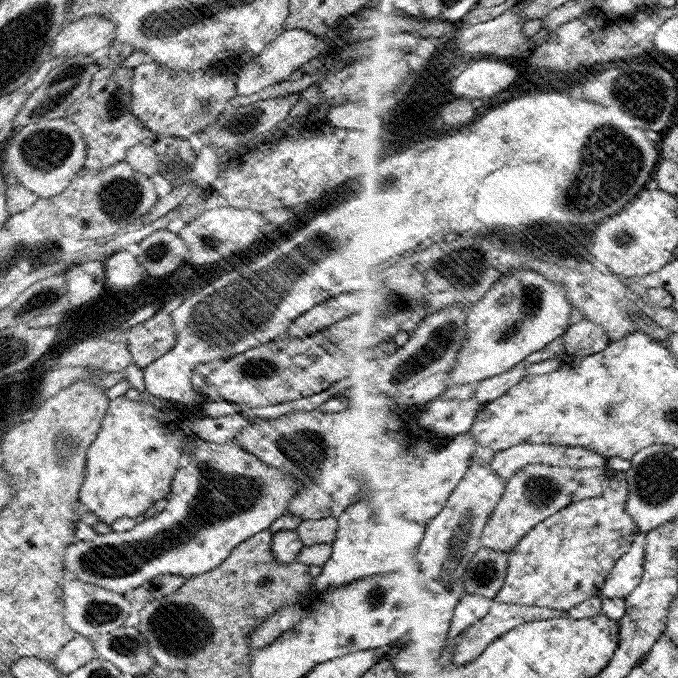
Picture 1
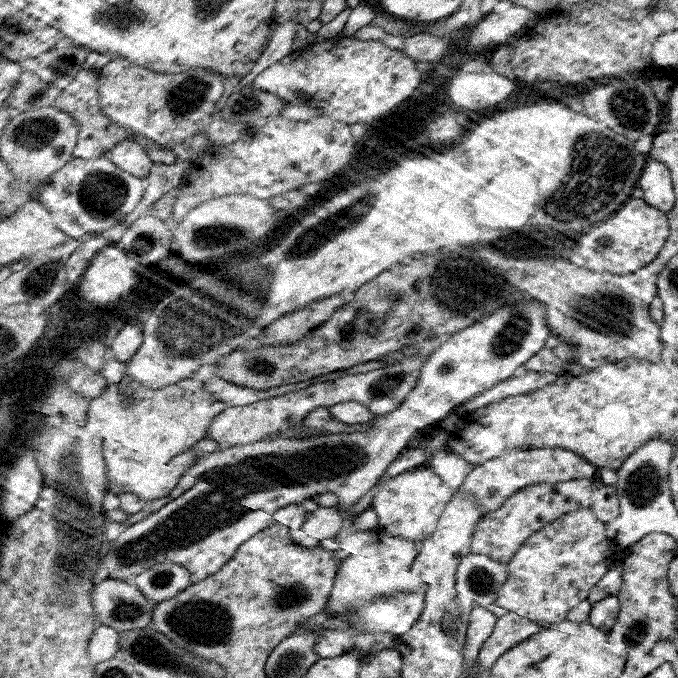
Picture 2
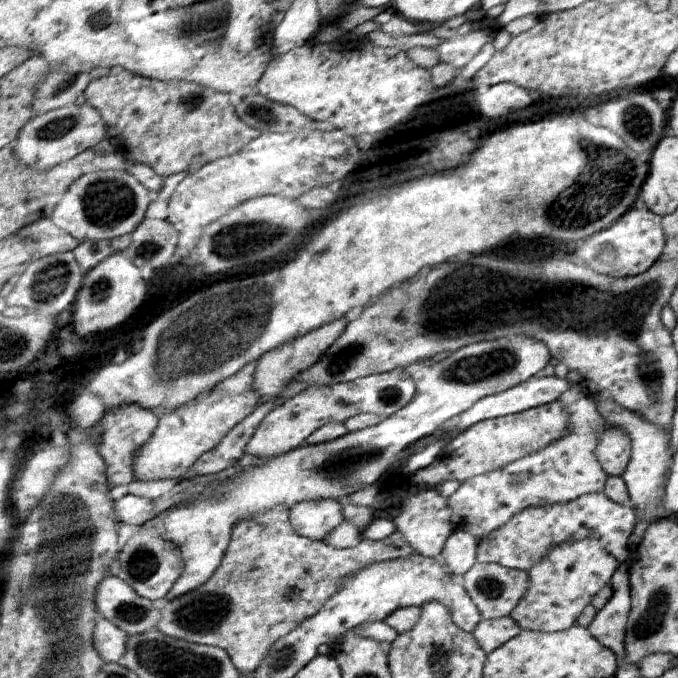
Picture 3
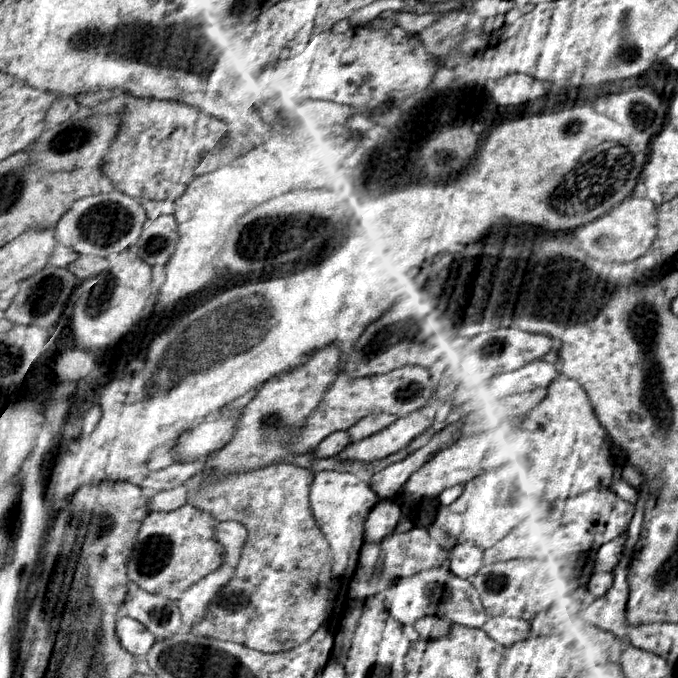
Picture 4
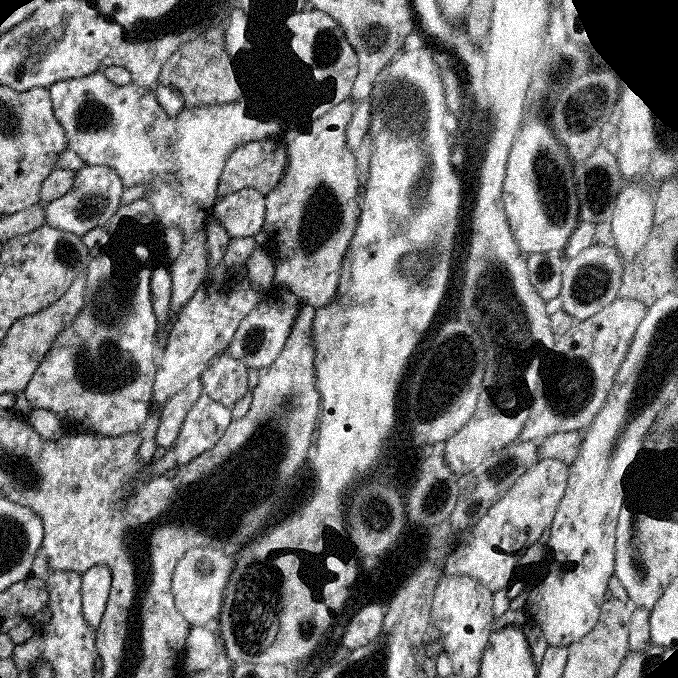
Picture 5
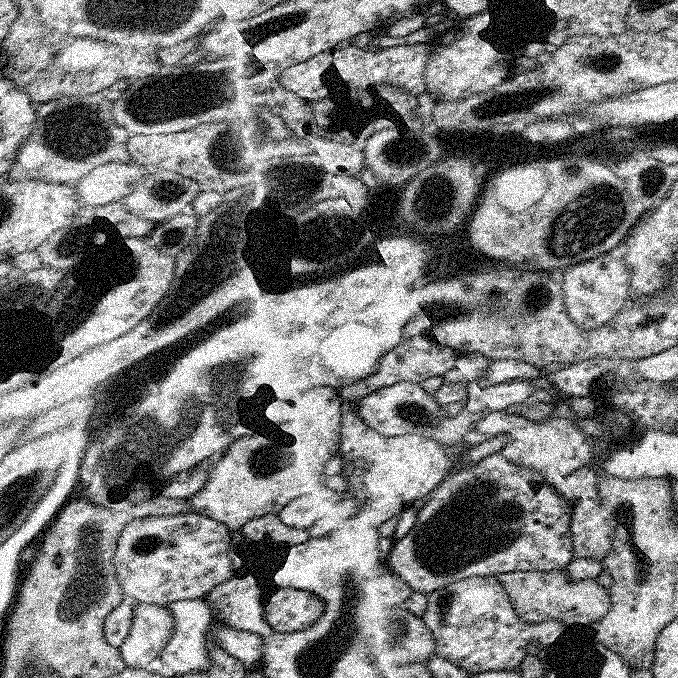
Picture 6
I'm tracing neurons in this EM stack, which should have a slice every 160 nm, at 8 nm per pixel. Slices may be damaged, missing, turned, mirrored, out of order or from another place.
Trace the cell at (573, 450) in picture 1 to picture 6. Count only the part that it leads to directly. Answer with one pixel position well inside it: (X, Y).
(491, 518)

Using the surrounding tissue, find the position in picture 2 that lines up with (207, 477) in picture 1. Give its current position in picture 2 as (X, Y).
(197, 466)

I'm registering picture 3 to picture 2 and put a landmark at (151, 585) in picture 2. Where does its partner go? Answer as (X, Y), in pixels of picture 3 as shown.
(141, 581)

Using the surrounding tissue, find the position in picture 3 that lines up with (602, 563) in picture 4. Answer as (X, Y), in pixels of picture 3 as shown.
(598, 580)

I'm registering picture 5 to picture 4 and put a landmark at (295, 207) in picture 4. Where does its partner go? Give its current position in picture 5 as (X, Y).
(468, 394)

